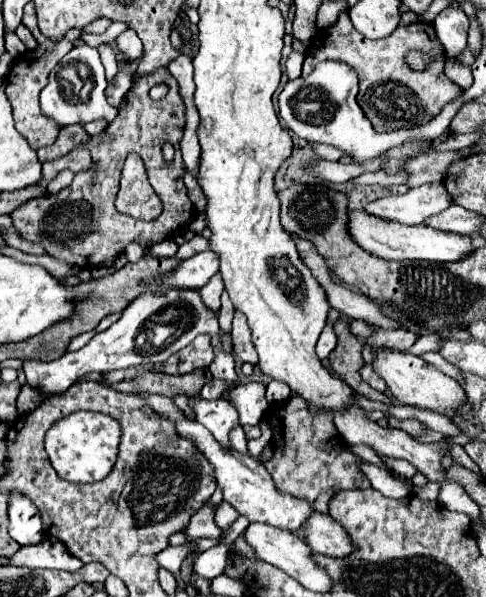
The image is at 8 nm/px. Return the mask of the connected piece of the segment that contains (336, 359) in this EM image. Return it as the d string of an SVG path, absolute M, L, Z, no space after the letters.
M335 323L333 328L337 336L337 345L334 353L330 353L330 357L328 357L332 371L342 375L348 381L348 385L352 389L360 391L364 397L392 405L384 393L378 393L360 377L360 367L364 365L364 359L360 355L363 344L357 338L350 338L349 327L346 324Z

